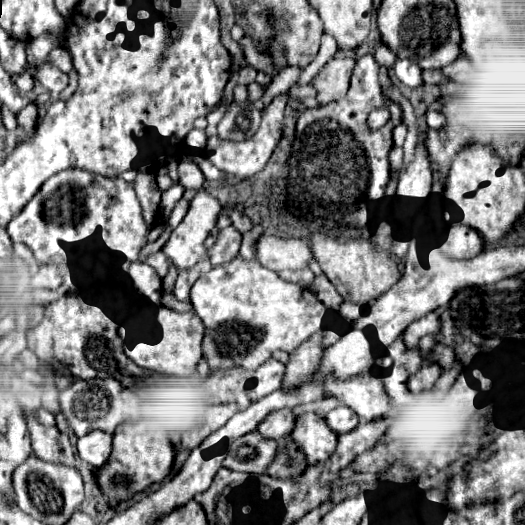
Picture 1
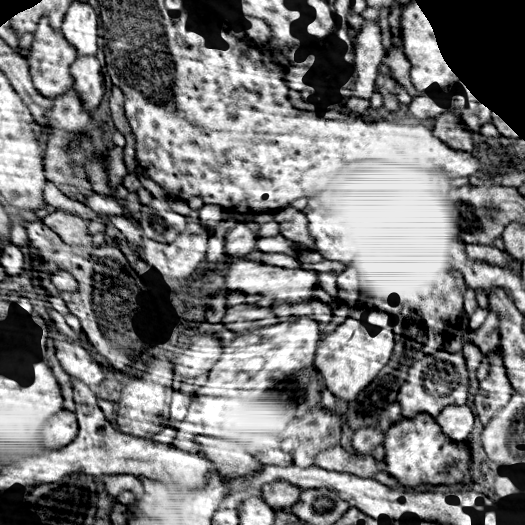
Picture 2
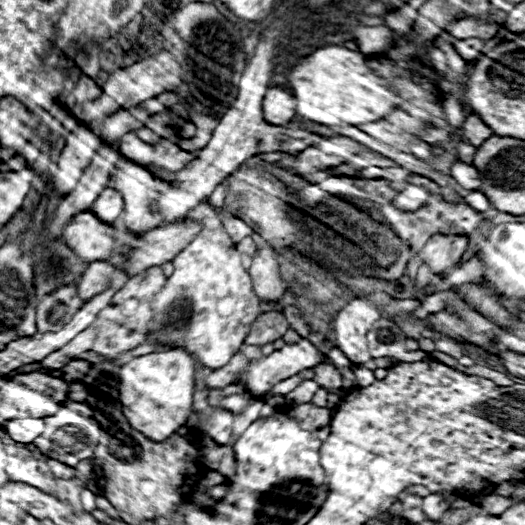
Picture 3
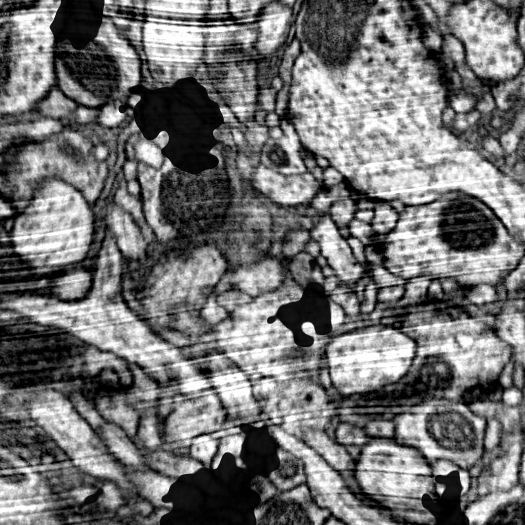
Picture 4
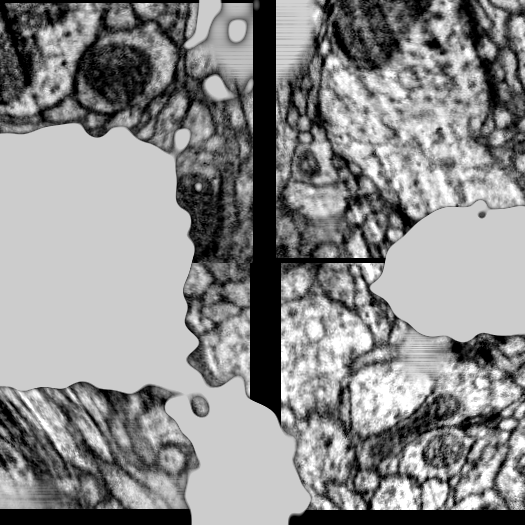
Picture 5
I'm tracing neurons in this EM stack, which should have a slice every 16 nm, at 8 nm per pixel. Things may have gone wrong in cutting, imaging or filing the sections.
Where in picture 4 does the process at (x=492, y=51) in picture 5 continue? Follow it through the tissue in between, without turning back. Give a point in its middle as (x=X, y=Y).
(x=433, y=40)

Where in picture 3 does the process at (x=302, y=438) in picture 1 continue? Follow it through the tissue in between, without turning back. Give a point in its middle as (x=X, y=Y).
(x=92, y=241)

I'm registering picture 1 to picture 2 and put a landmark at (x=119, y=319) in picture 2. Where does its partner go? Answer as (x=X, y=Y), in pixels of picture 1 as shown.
(x=342, y=176)

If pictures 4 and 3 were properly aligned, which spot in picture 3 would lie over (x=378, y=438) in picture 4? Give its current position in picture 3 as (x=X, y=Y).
(x=69, y=390)

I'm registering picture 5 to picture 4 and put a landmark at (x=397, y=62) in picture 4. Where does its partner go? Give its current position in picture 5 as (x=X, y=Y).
(x=447, y=69)

